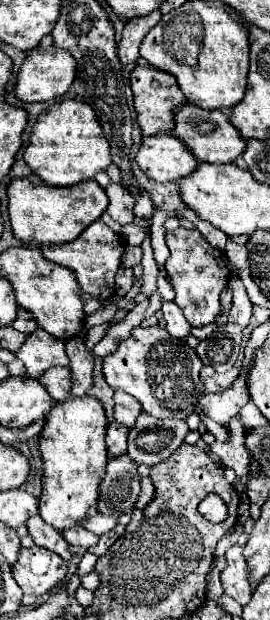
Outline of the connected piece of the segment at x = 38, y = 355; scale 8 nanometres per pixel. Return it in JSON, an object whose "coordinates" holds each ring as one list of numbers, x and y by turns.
{"coordinates":[[38,330,32,336,28,336,20,352,16,352,16,358,24,362,28,376,32,378,40,376,40,372,52,366,68,366,68,356,64,352,64,340,54,338,44,330]]}

